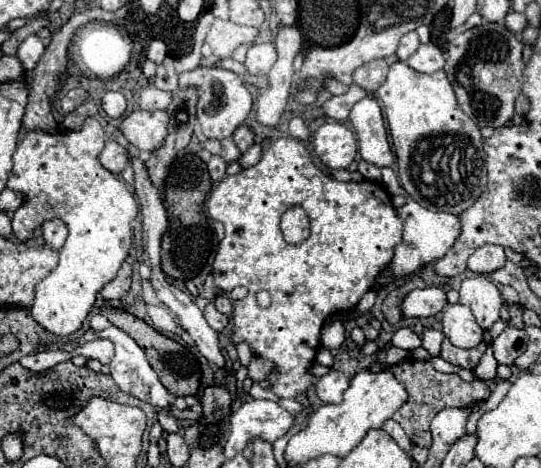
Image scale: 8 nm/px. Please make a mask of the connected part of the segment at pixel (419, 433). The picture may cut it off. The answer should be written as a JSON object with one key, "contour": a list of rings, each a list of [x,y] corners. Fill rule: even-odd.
{"contour":[[[405,359],[401,363],[395,363],[391,367],[391,373],[395,375],[397,381],[401,381],[405,385],[405,391],[409,395],[407,401],[403,403],[403,409],[399,411],[397,423],[409,435],[411,443],[419,445],[419,447],[431,447],[429,425],[431,425],[433,415],[437,415],[437,411],[441,411],[445,407],[473,407],[475,403],[481,403],[481,401],[489,399],[489,395],[491,395],[485,381],[473,379],[471,383],[467,383],[467,381],[461,381],[457,375],[437,373],[429,361]]]}

